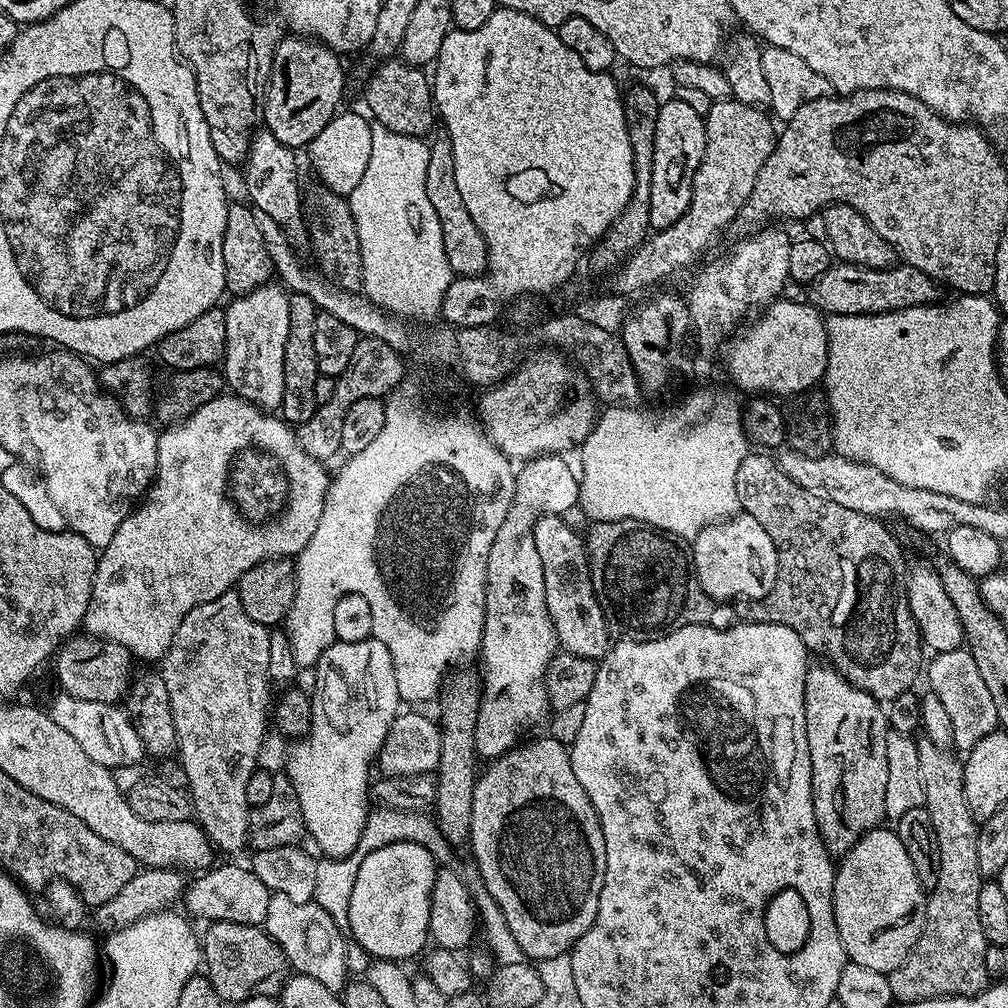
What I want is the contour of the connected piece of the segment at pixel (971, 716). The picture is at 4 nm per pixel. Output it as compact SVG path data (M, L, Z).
M967 647L950 650L949 652L938 652L931 659L932 661L929 664L927 661L926 664L926 672L928 668L927 687L934 694L938 694L939 700L942 701L942 706L946 709L946 714L950 714L952 744L957 749L961 748L960 750L973 748L975 744L982 742L982 738L986 738L986 734L997 731L1000 719L998 718L998 710L994 706L994 698L990 698L990 690L986 690L986 682L982 682L982 674L978 674L976 660Z

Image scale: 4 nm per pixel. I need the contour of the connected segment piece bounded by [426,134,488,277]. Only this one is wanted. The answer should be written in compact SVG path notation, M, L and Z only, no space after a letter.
M440 134L436 141L431 141L428 149L426 198L430 198L430 206L434 206L434 214L438 214L438 222L442 226L442 246L446 246L446 262L450 262L453 273L457 277L485 275L488 270L486 238L482 238L482 230L474 226L474 218L470 218L470 210L466 210L462 194L458 194L458 181L454 178L454 154L447 134Z

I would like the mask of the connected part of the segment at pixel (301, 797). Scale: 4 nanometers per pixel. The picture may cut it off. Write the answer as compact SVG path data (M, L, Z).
M337 640L331 644L328 649L321 654L318 662L315 664L316 670L316 691L311 693L312 701L312 730L307 737L304 752L292 752L288 756L288 768L286 775L290 778L290 782L294 786L294 790L298 794L298 806L302 806L302 818L304 819L304 831L312 840L321 848L325 857L345 857L358 846L359 839L362 838L363 828L367 824L368 815L370 813L370 801L368 798L368 788L370 785L370 777L368 771L373 770L377 763L377 756L380 747L383 746L383 740L387 736L387 732L391 728L398 713L398 697L396 695L396 679L394 678L394 662L390 658L390 650L386 650L386 646L382 646L382 642L377 640L363 640L362 642L342 642Z

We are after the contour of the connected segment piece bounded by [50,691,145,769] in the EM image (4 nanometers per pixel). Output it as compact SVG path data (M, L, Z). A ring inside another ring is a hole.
M57 691L52 700L50 715L66 734L70 734L86 750L89 758L94 758L107 768L116 769L130 767L141 763L140 756L145 755L144 746L138 738L138 730L134 730L128 713L120 704L107 704L106 702L86 702L82 698L74 698L70 694Z

